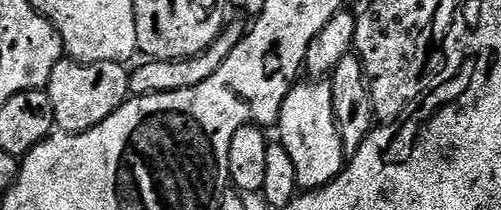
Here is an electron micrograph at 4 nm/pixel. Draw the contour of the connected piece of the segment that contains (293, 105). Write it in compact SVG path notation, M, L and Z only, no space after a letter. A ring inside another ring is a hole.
M314 79L311 85L295 84L290 94L284 99L282 110L278 116L277 132L310 133L302 137L298 145L310 152L310 158L298 157L295 160L295 175L303 190L321 189L330 184L344 168L341 131L334 118L333 87L326 79ZM322 153L330 153L330 157L322 157Z

